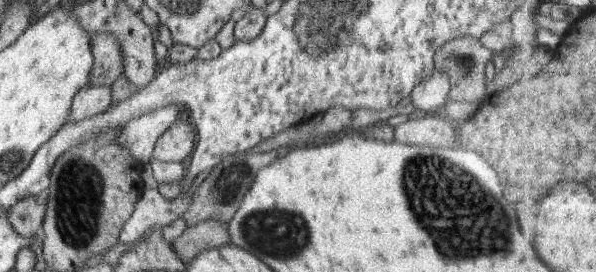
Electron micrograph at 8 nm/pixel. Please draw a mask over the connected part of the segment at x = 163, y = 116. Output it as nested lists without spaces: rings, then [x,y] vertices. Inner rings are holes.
[[[174,103],[151,110],[138,118],[131,118],[122,127],[115,142],[125,147],[137,160],[144,164],[152,159],[152,151],[159,137],[181,117],[183,106]]]

